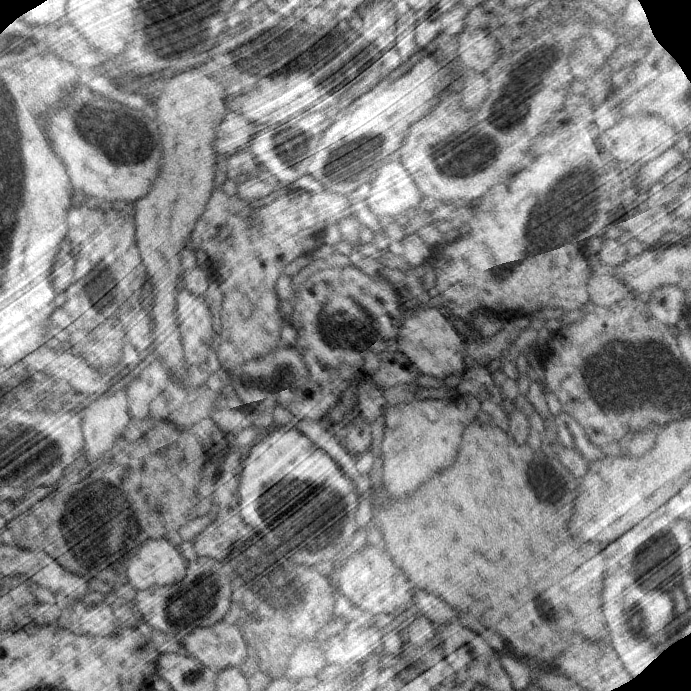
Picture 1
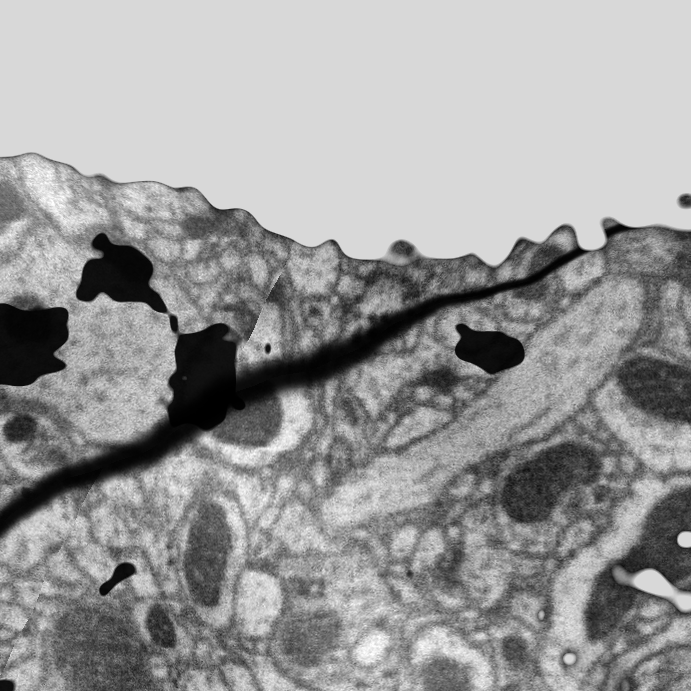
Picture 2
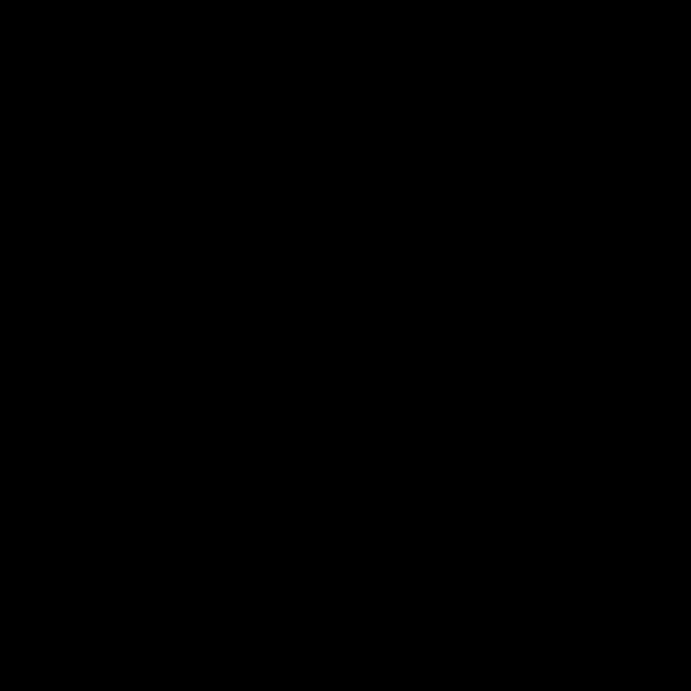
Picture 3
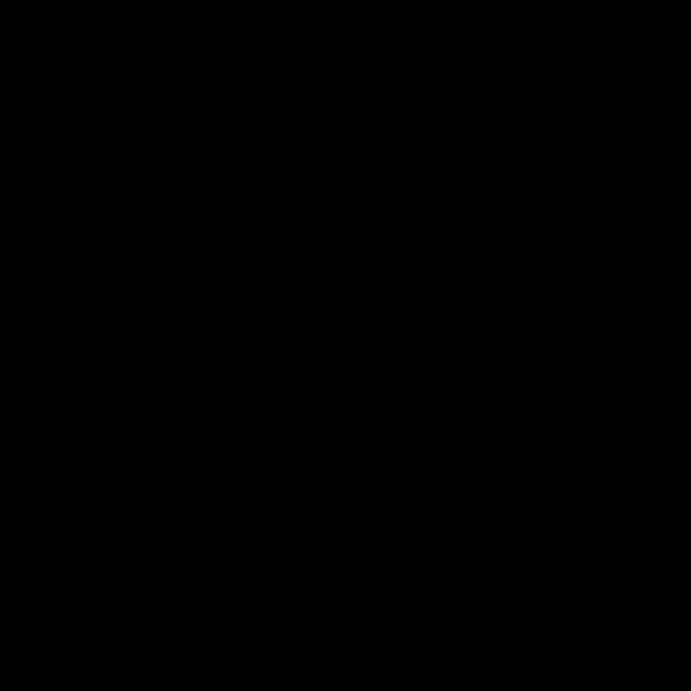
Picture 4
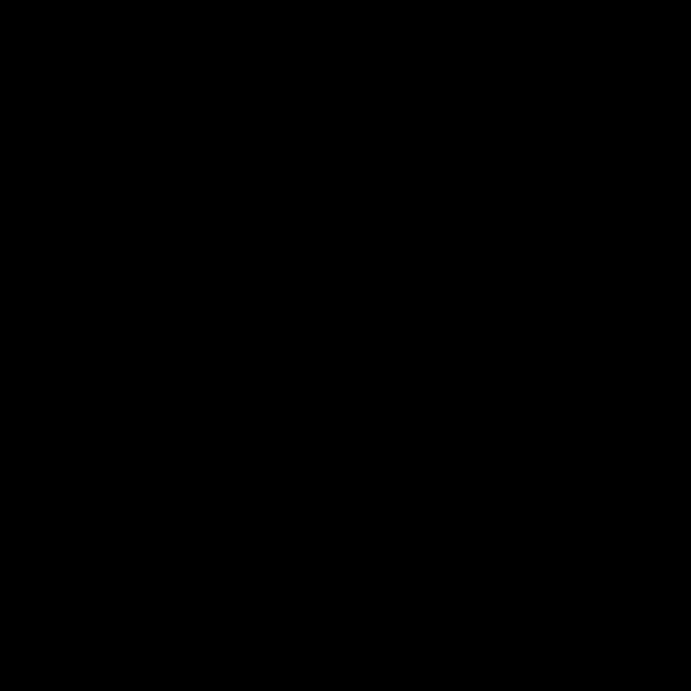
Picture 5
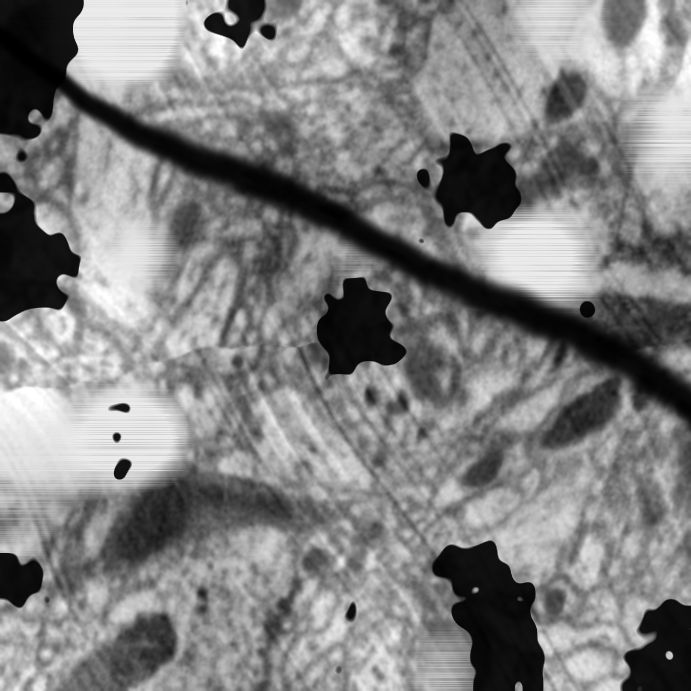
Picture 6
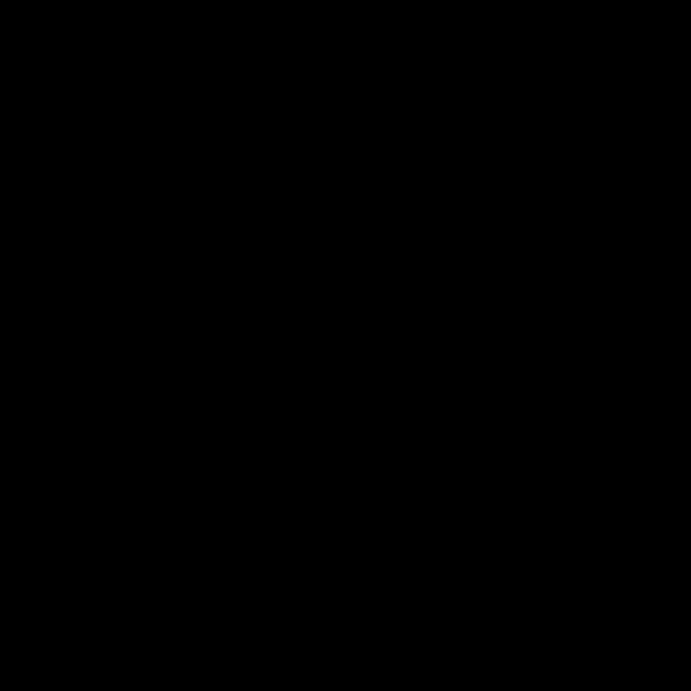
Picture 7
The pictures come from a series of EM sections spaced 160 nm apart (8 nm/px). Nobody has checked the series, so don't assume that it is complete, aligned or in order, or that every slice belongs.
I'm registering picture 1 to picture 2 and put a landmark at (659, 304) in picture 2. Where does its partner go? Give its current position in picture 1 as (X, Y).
(169, 87)

